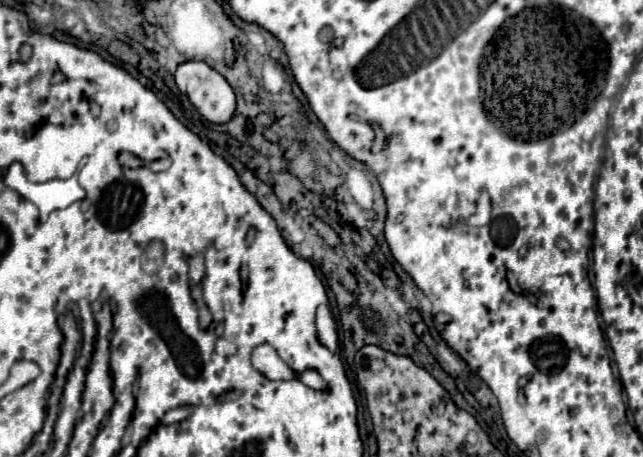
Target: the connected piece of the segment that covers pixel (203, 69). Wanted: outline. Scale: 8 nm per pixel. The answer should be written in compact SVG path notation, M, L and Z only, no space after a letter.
M183 62L175 72L177 88L211 124L225 124L235 114L235 92L229 82L205 62Z

